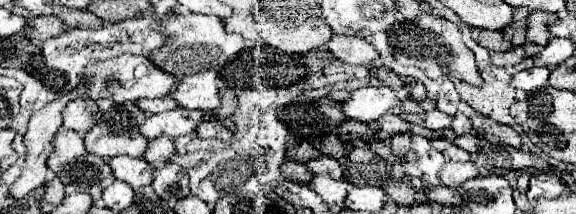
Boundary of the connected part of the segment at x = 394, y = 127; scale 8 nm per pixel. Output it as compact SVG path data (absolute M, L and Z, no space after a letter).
M387 113L380 119L380 129L376 132L379 139L387 140L396 134L408 131L408 123L399 116Z

